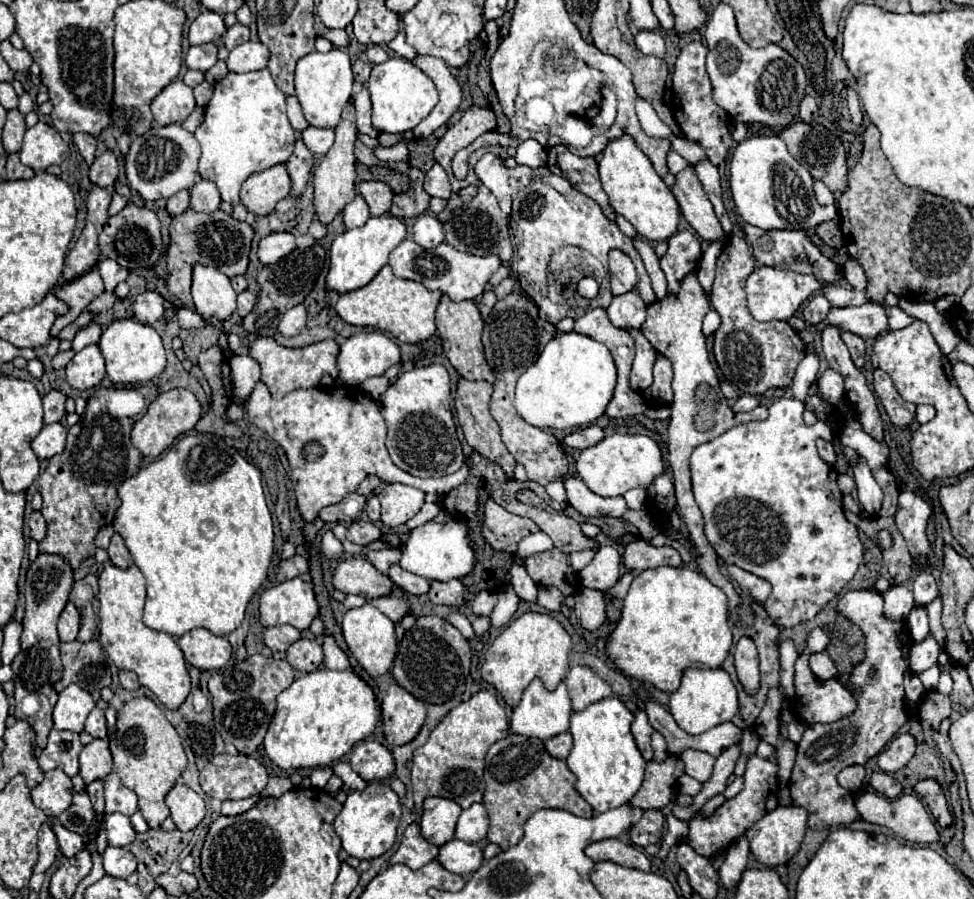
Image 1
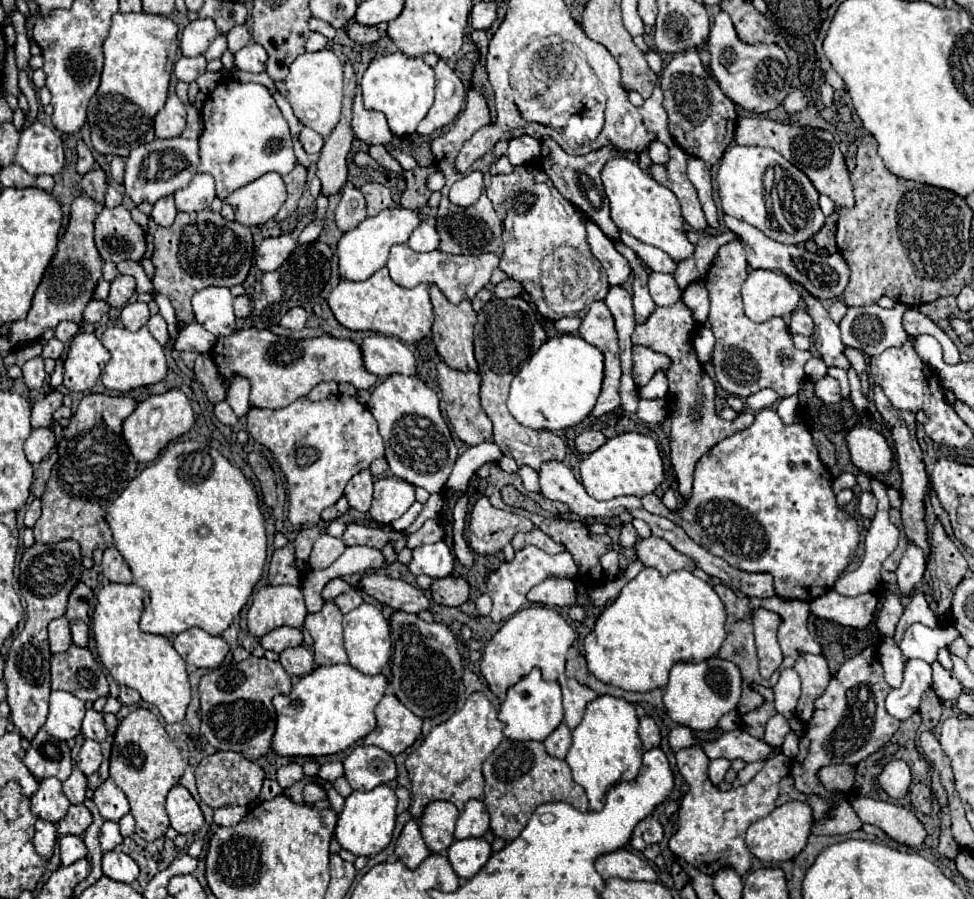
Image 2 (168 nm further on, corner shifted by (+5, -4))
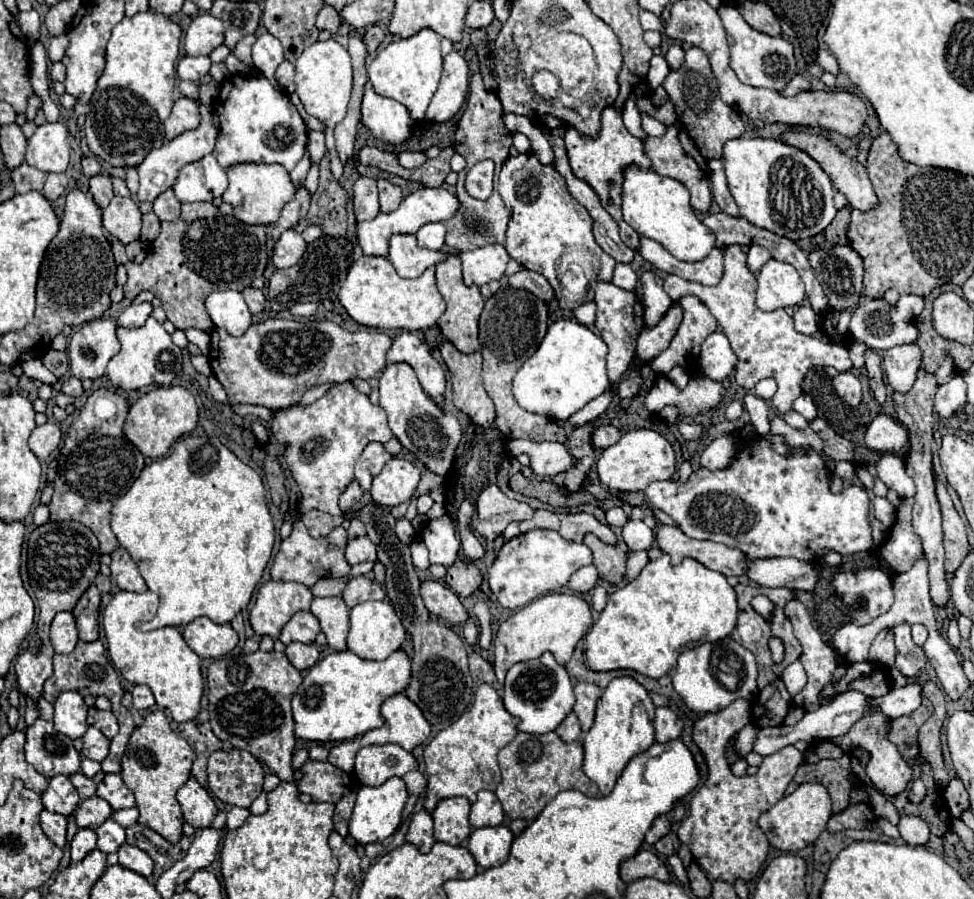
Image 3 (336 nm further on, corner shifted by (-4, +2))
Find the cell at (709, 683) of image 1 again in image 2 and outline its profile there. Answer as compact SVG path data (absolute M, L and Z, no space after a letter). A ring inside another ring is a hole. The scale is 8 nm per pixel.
M715 656L699 664L677 662L671 668L671 676L665 688L663 702L673 722L687 726L691 730L697 730L697 732L707 732L719 724L721 716L737 708L739 696L741 696L741 674L737 666Z

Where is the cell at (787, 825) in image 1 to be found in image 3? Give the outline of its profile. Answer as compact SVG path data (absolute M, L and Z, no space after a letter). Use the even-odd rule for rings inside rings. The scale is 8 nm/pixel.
M806 782L800 784L792 794L780 798L770 810L766 810L760 816L758 824L768 836L772 846L776 846L782 852L798 852L808 844L812 844L826 830L826 822L830 816L832 816L832 800L828 796L826 786L818 782Z

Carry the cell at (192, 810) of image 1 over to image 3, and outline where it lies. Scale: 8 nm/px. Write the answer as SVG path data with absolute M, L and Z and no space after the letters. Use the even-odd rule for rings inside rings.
M188 778L188 782L178 790L178 802L184 814L184 820L194 828L208 828L218 814L218 808L212 796L196 782L196 778Z

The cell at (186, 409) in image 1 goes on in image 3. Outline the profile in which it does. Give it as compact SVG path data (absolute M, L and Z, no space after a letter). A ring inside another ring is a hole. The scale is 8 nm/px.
M158 386L144 394L130 406L128 418L124 422L124 436L150 458L164 456L176 438L196 428L198 422L198 406L194 396L182 386Z

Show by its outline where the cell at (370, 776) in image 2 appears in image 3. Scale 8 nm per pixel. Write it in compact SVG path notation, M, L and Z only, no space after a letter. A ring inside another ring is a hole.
M396 744L366 746L356 754L356 776L364 786L380 786L392 776L404 776L416 770L418 762L412 752Z

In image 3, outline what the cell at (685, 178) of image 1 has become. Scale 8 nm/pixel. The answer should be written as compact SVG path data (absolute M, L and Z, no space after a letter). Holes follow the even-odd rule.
M668 126L664 136L646 138L644 150L652 160L652 170L660 176L674 178L682 182L692 194L692 208L700 212L708 212L712 194L708 188L708 176L698 168L698 164L686 156L684 148L678 142L676 126Z

